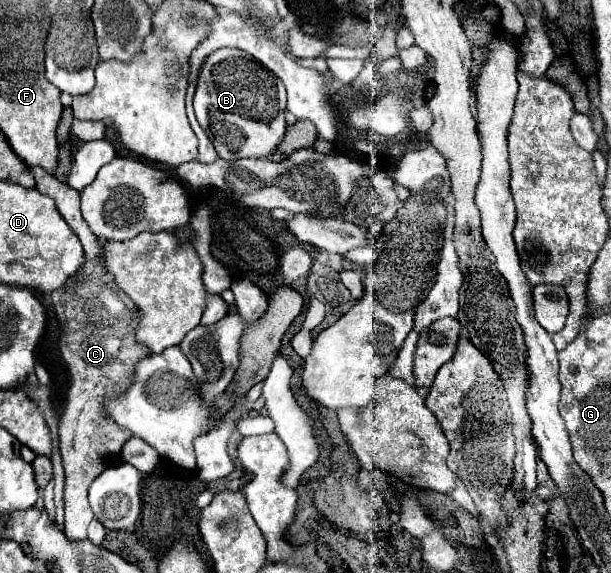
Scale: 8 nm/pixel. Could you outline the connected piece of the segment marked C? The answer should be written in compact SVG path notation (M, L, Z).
M29 167L31 175L37 181L37 191L55 199L59 213L79 237L85 249L87 265L67 281L65 287L51 293L57 319L61 321L61 339L59 349L71 373L71 385L67 391L67 403L63 417L59 421L59 439L61 455L65 467L65 535L73 541L87 539L87 525L93 521L93 511L87 501L87 489L93 479L105 469L103 459L111 453L121 453L123 443L131 437L129 431L121 429L109 421L103 413L103 403L115 393L121 393L123 387L131 381L131 371L135 365L149 353L149 349L135 341L135 329L139 323L137 307L133 307L123 295L113 277L105 271L105 263L99 263L99 239L91 233L79 211L79 193L67 183L57 181L55 175L43 171L41 167Z

